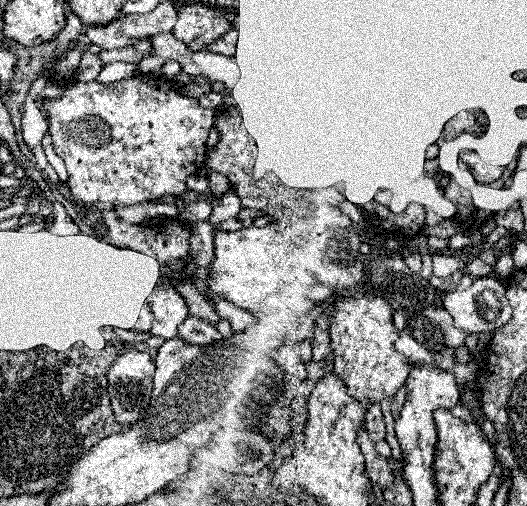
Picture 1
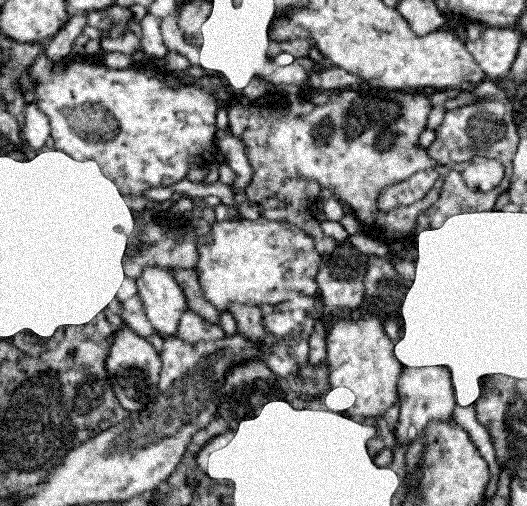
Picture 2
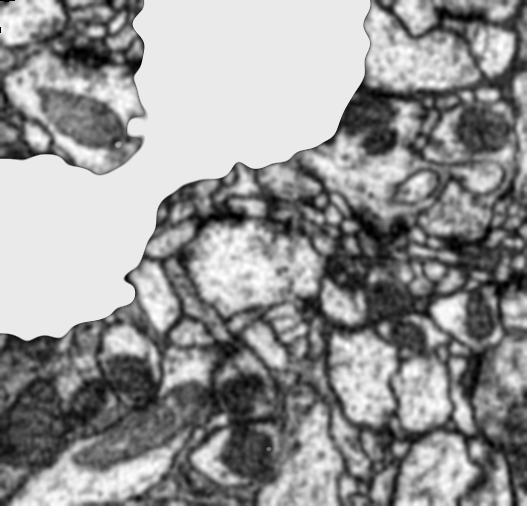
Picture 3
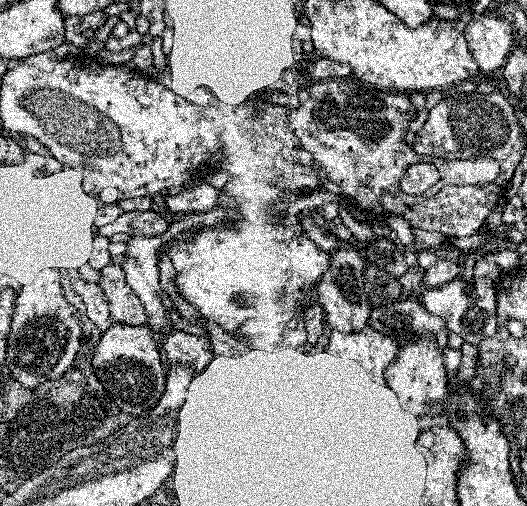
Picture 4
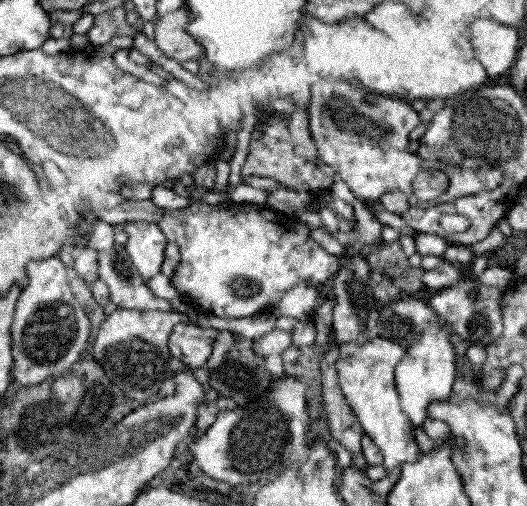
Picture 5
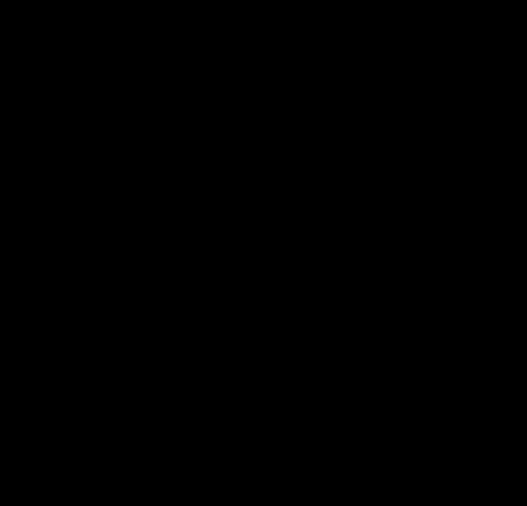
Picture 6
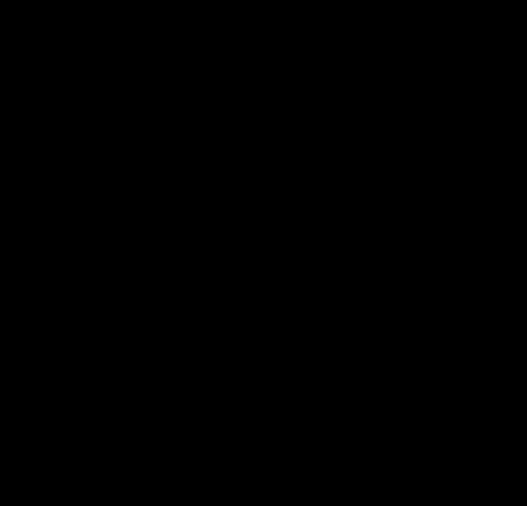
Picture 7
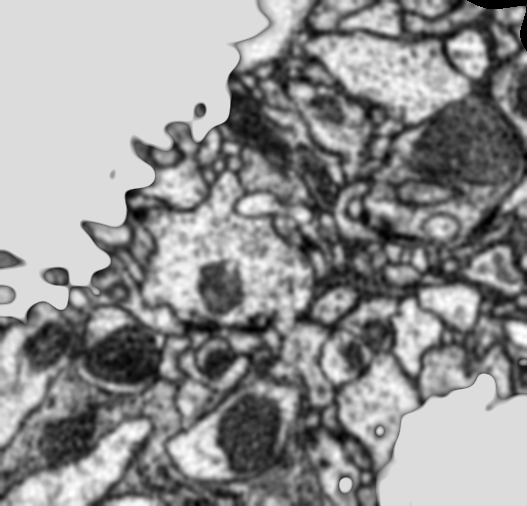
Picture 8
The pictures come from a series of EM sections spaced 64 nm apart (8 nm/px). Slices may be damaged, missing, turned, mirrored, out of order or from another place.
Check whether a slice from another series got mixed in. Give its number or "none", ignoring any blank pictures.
none

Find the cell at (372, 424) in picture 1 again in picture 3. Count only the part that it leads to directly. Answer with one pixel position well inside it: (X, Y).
(369, 441)

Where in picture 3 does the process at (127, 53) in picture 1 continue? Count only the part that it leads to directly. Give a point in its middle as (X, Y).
(120, 42)

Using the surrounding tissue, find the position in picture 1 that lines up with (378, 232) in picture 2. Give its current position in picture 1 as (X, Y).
(381, 224)

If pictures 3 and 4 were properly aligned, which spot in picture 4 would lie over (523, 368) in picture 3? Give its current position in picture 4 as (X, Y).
(521, 359)

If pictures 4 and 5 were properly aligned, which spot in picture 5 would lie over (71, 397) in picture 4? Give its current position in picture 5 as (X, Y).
(77, 383)

